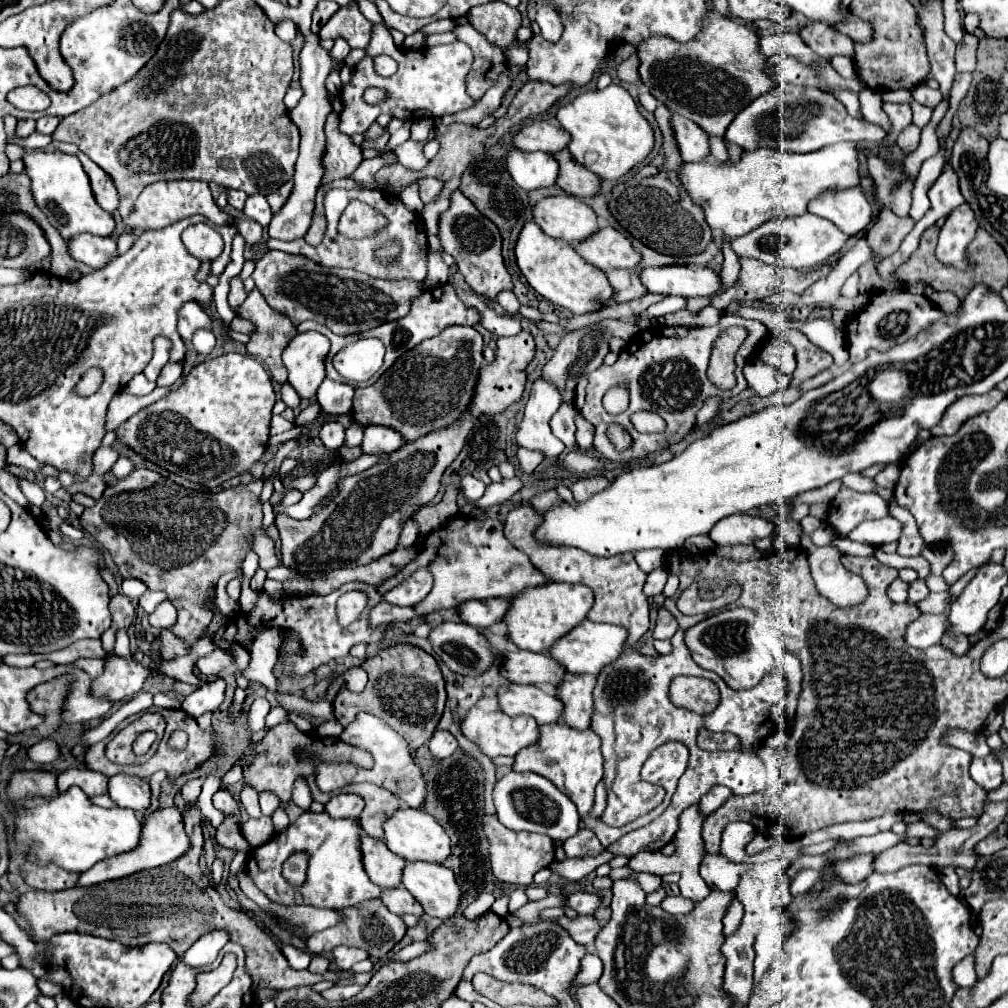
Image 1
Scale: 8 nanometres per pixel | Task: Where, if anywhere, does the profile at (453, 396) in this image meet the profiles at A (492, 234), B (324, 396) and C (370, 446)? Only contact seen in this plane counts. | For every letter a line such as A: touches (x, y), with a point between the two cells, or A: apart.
A: apart
B: touches (352, 401)
C: touches (389, 427)

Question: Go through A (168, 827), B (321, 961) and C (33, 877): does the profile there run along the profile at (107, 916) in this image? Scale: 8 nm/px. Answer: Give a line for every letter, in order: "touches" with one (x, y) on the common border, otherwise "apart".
A: touches (147, 868)
B: touches (317, 973)
C: touches (53, 891)

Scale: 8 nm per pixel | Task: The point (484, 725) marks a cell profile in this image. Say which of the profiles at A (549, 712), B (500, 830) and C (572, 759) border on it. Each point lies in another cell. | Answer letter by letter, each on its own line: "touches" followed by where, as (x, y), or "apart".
A: touches (520, 715)
B: apart
C: touches (530, 743)

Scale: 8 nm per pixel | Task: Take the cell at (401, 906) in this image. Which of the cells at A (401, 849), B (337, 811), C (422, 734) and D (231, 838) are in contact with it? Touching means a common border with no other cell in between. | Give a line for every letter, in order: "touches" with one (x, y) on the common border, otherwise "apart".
A: apart
B: apart
C: apart
D: apart

